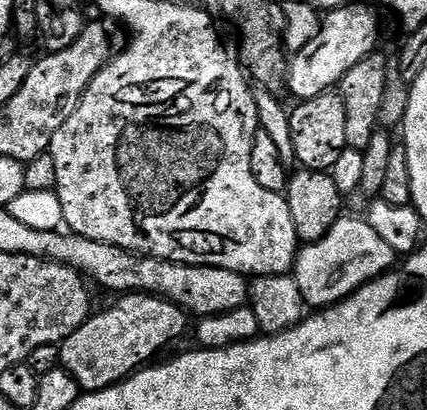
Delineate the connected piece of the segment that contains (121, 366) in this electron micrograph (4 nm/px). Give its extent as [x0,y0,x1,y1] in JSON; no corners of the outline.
[60,294,185,391]

